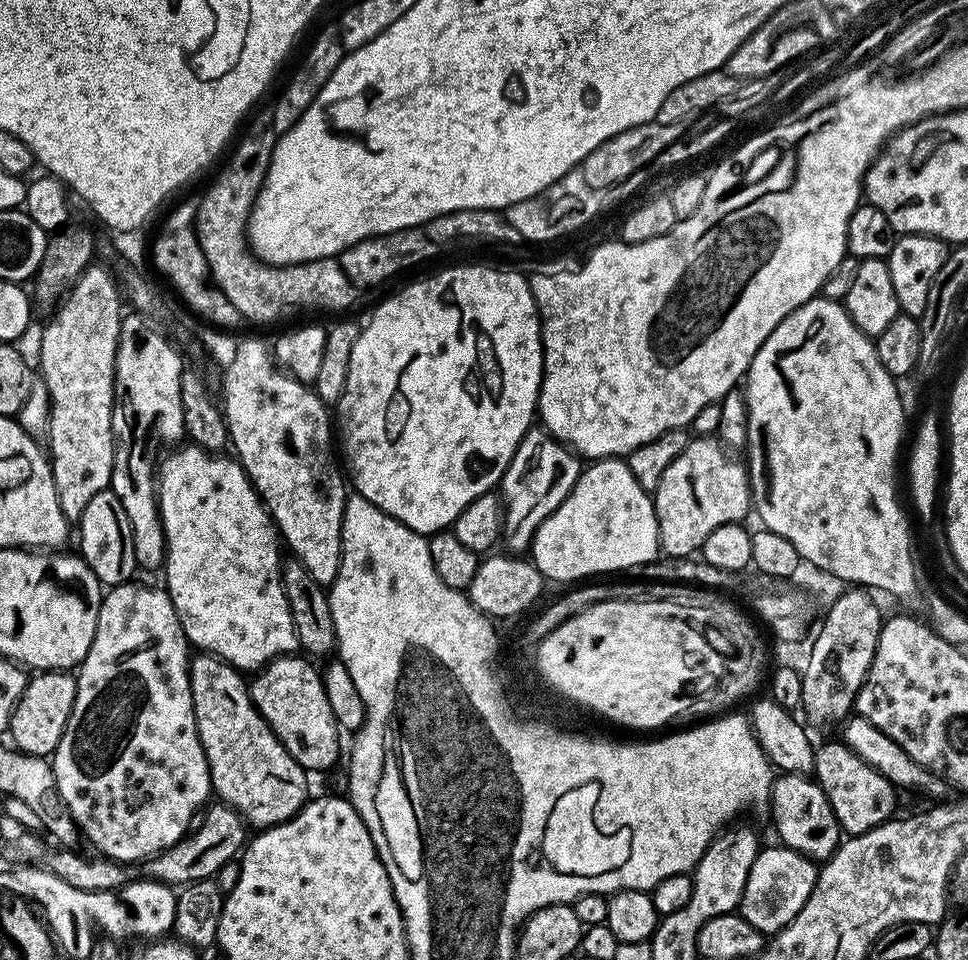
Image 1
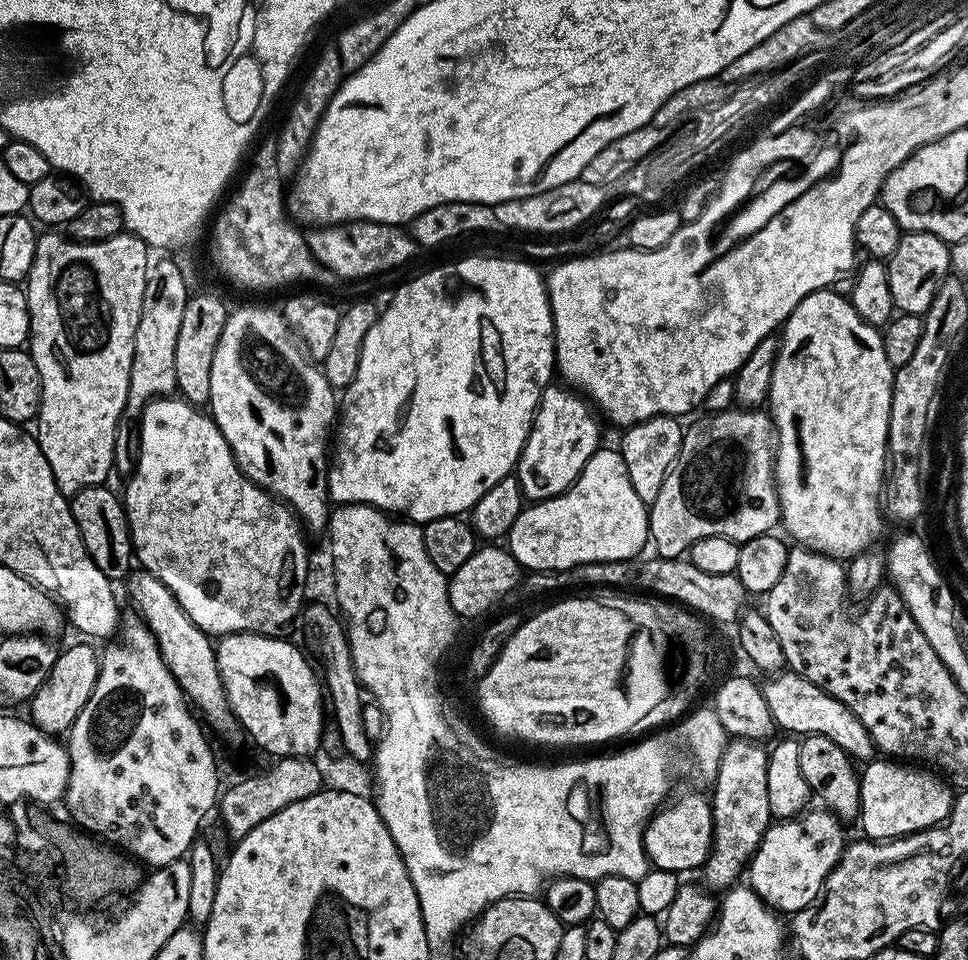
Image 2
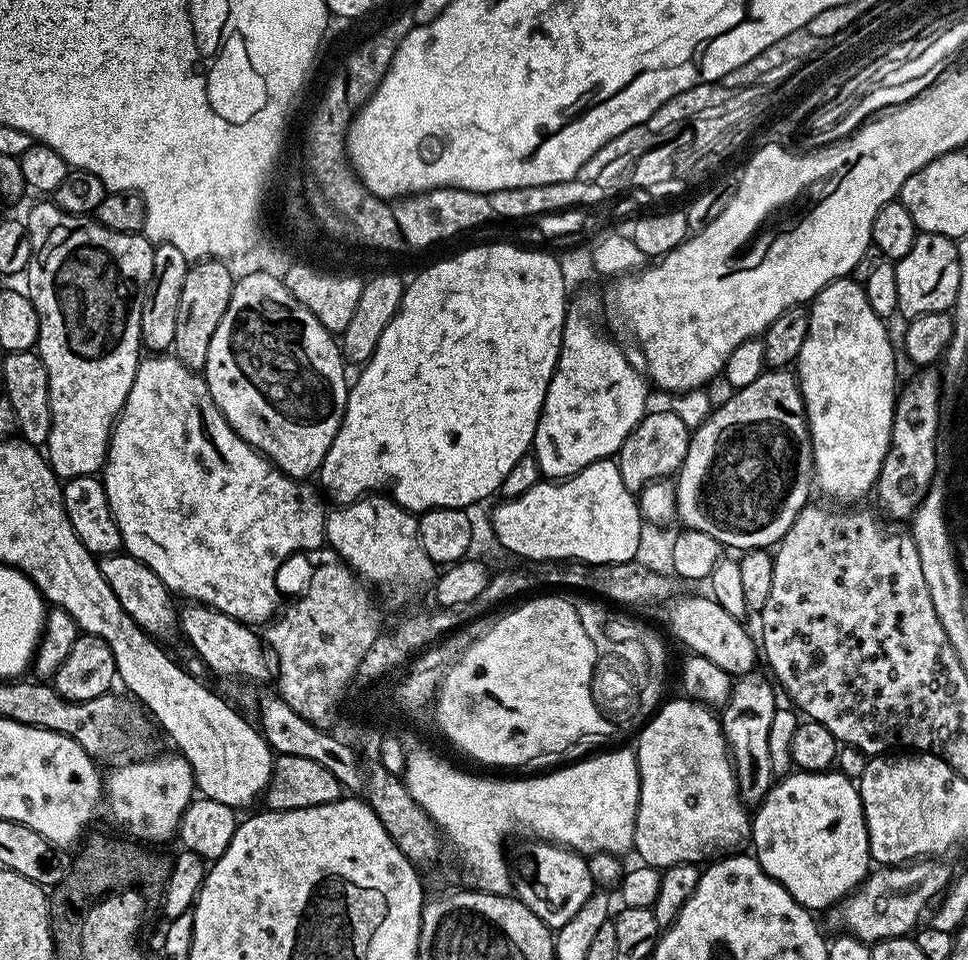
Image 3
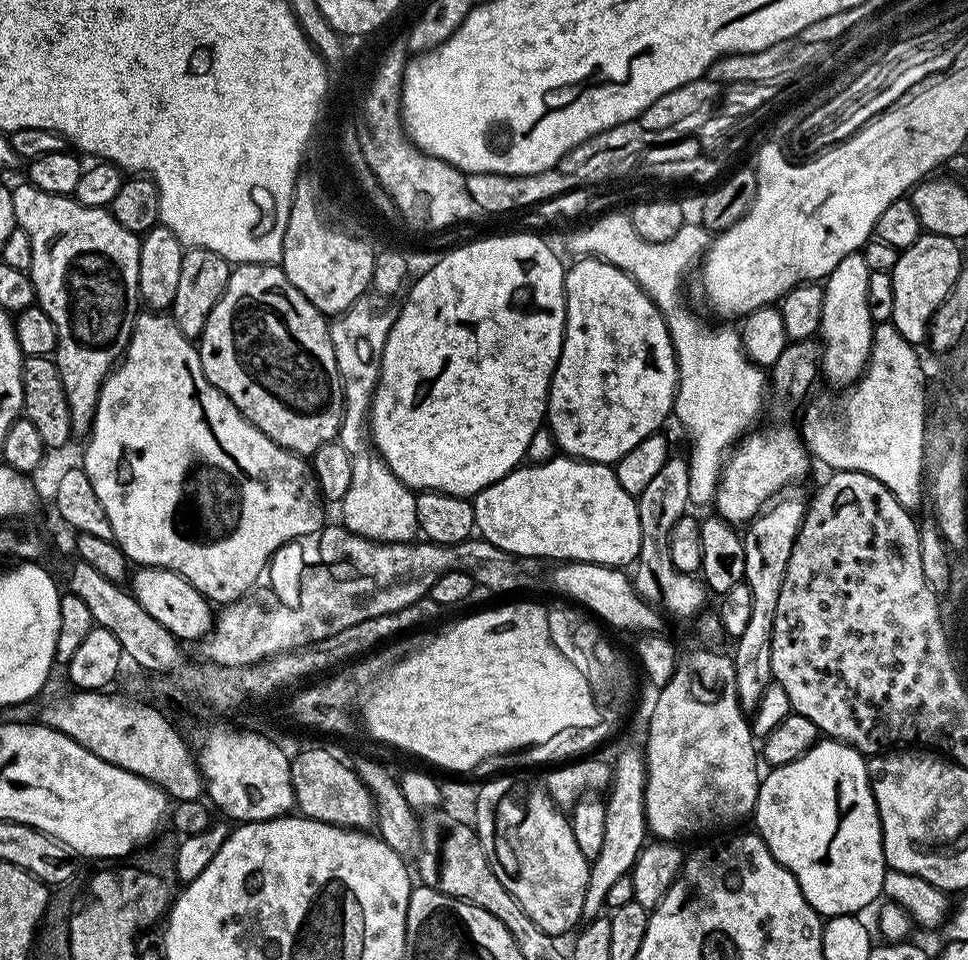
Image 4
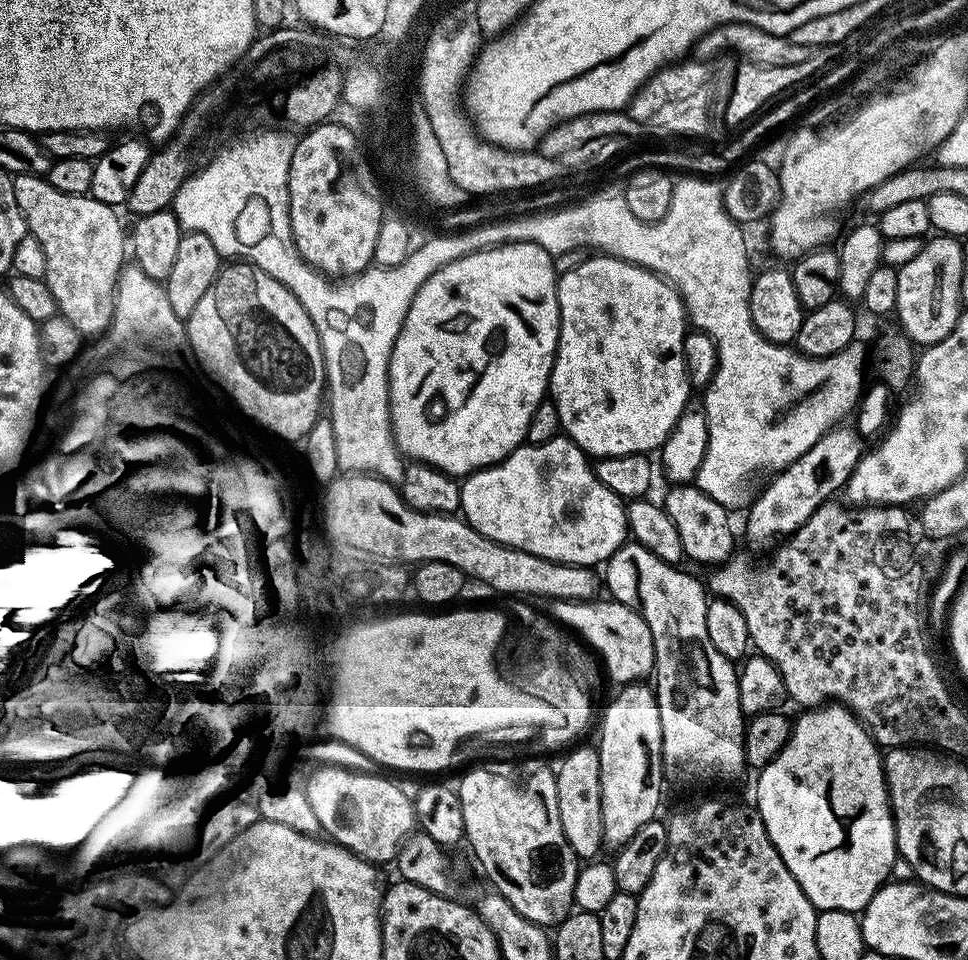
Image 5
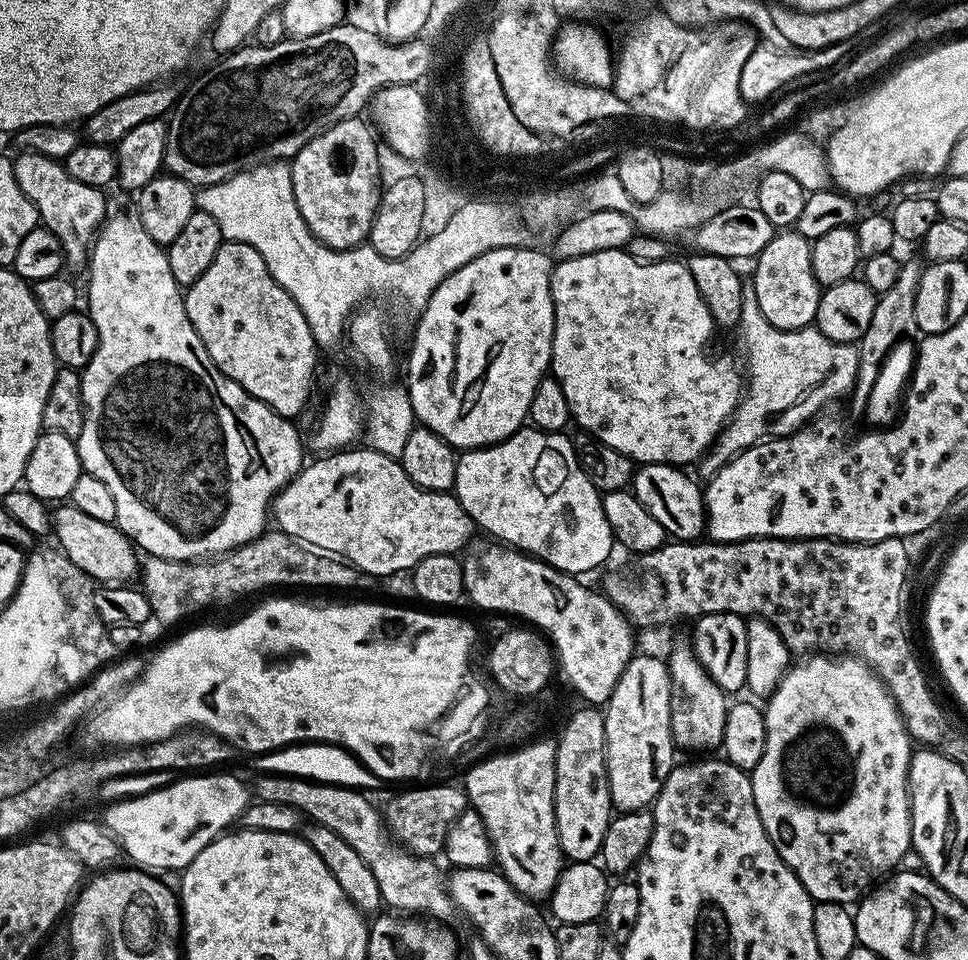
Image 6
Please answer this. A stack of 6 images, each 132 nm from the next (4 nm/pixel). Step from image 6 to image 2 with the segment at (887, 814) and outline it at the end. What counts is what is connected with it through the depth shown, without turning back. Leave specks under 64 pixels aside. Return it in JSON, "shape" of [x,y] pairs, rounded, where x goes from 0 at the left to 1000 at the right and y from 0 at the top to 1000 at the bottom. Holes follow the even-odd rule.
{"shape":[[[832,844],[825,850],[818,851],[817,854],[794,858],[789,876],[781,884],[777,892],[777,899],[771,905],[771,917],[775,924],[793,941],[794,946],[806,952],[823,950],[837,944],[837,940],[841,940],[845,927],[849,927],[849,919],[853,919],[857,906],[868,897],[868,891],[874,882],[872,867],[868,864],[871,863],[869,855],[854,844],[839,845]]]}

